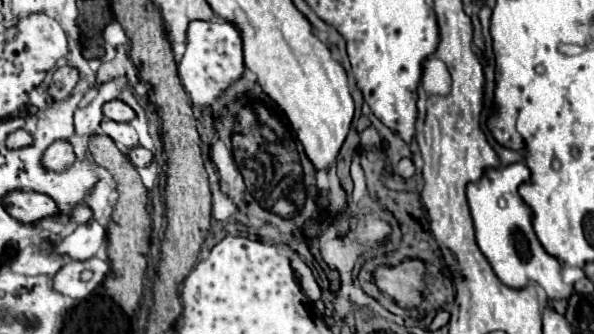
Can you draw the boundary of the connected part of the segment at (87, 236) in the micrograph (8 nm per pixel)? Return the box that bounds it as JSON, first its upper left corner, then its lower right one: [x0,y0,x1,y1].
[54,221,106,261]

